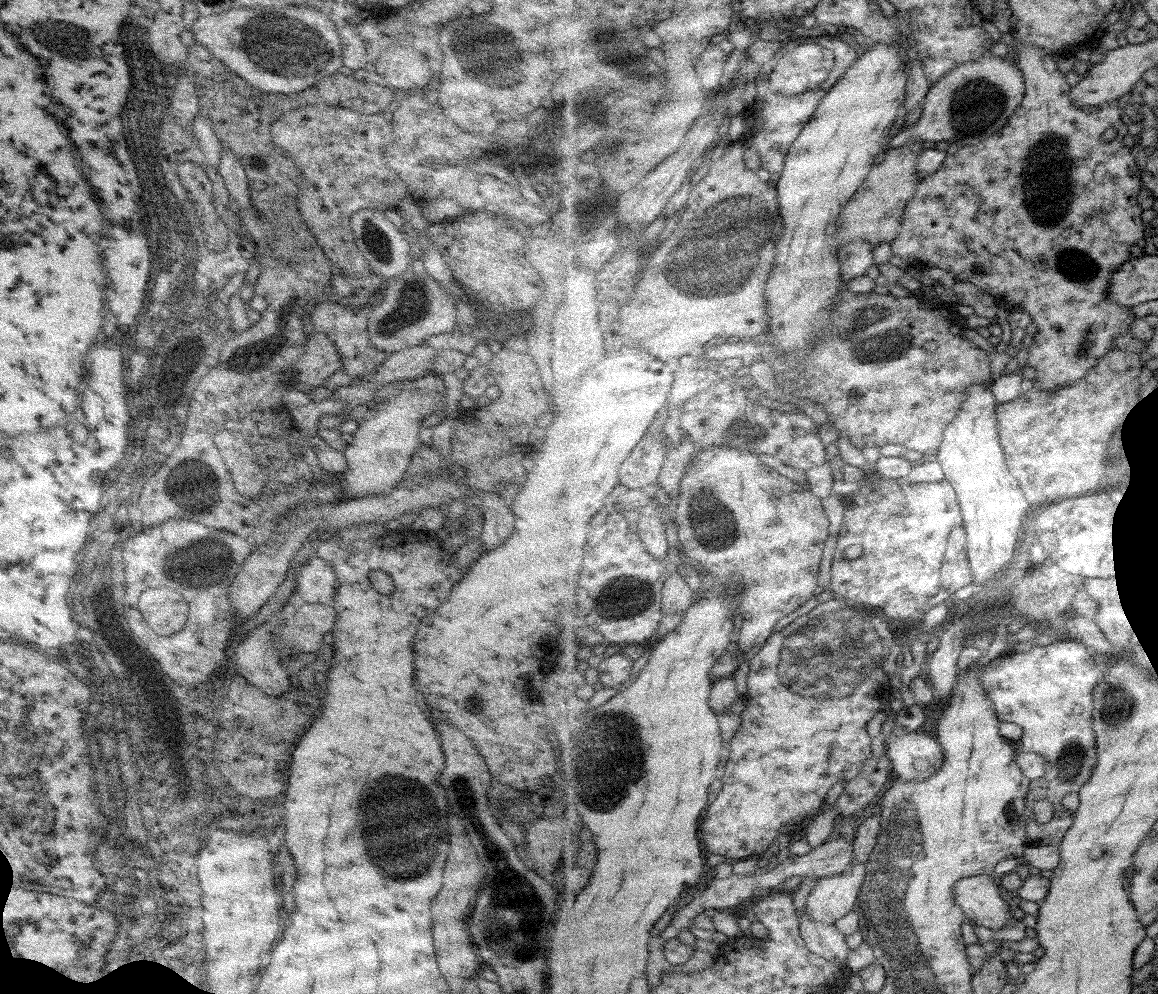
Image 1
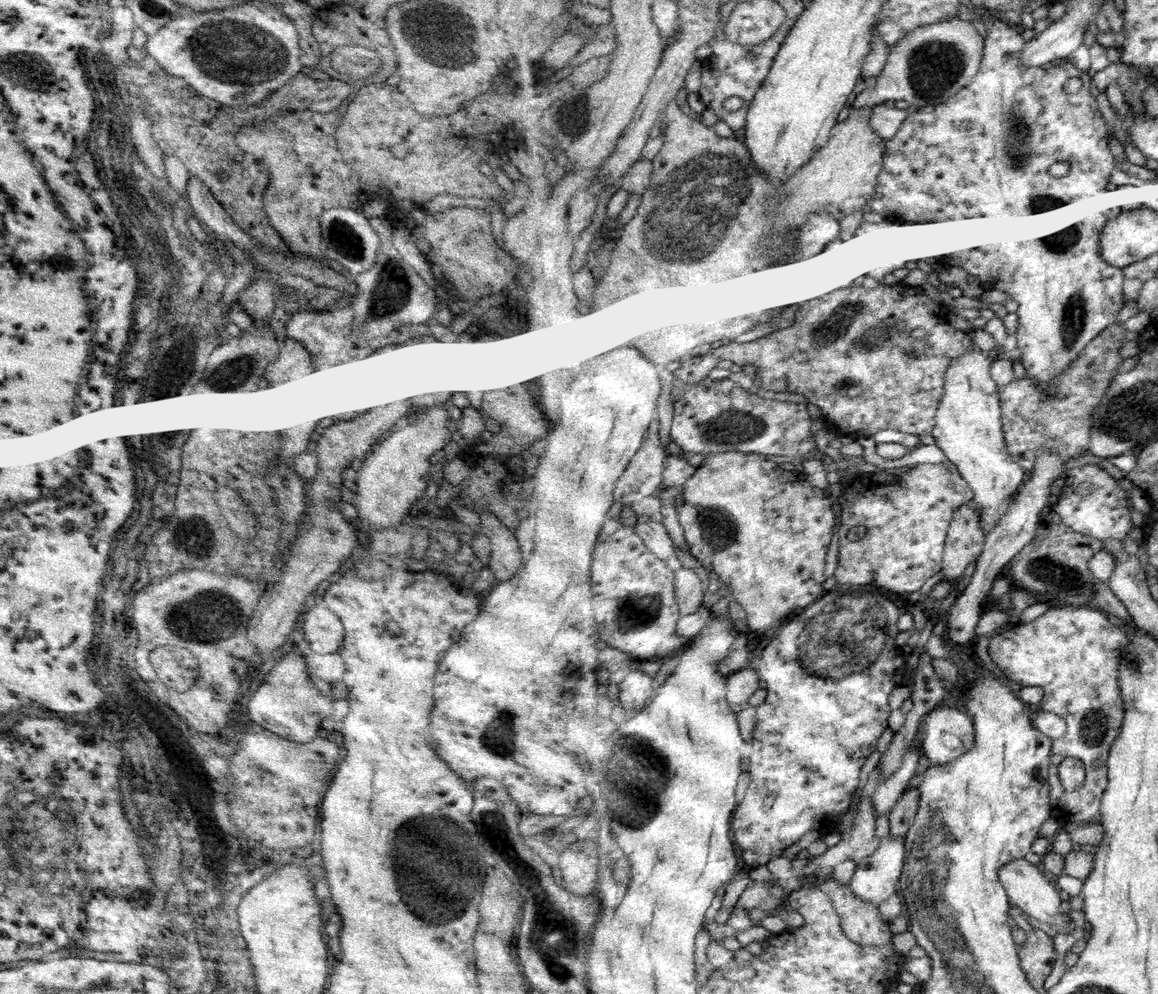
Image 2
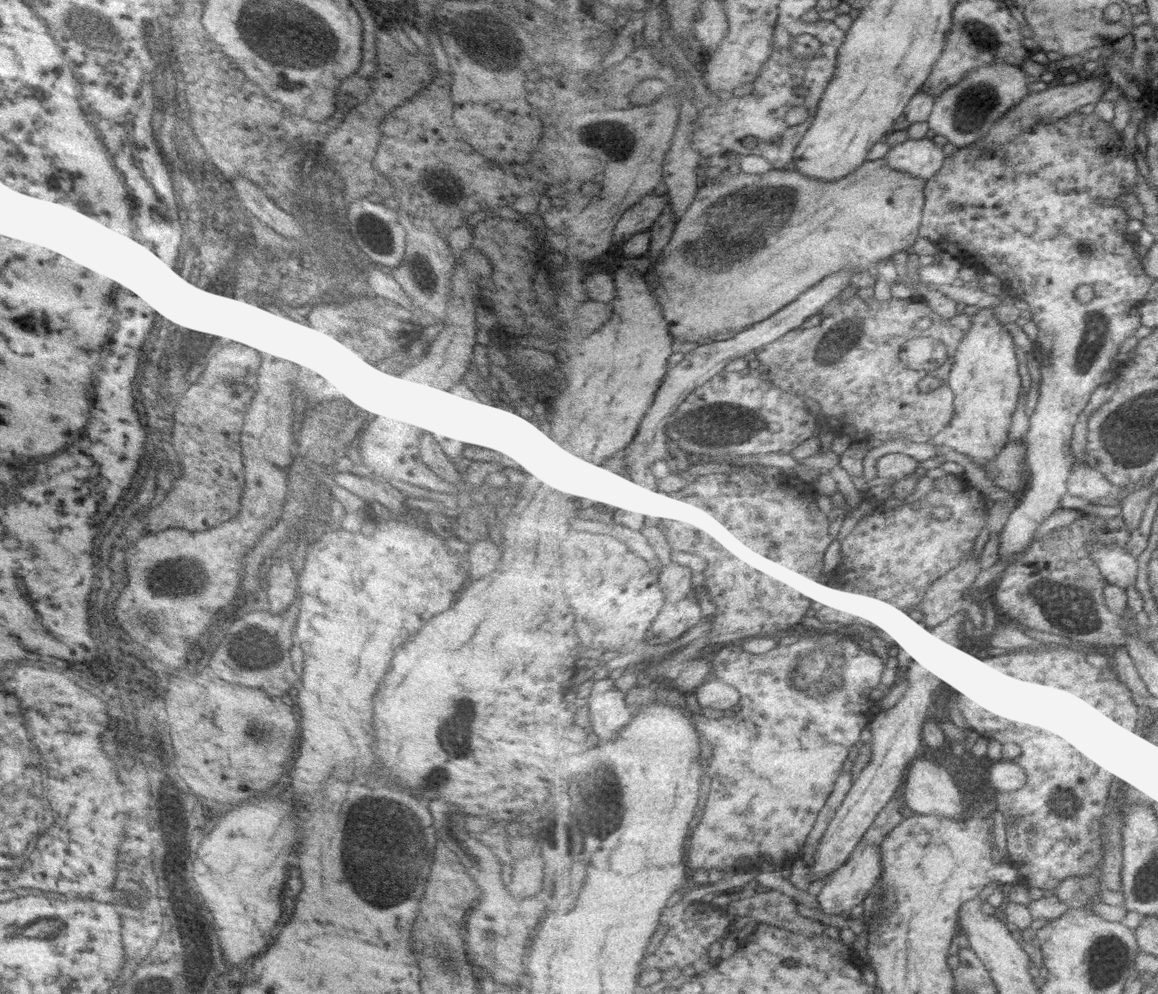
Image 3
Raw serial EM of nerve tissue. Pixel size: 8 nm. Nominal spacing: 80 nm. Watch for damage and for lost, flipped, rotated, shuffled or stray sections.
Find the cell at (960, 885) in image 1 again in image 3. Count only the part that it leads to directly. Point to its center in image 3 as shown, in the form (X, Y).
(1001, 951)

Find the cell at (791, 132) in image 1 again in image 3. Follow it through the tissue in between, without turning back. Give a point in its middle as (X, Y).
(745, 126)

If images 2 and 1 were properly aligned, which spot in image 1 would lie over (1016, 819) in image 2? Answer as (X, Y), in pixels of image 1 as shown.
(983, 843)

